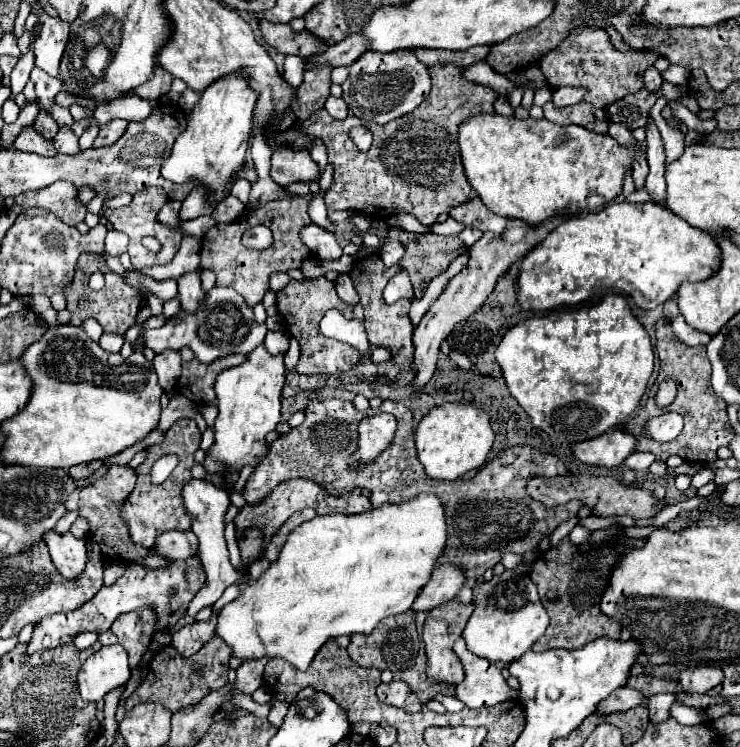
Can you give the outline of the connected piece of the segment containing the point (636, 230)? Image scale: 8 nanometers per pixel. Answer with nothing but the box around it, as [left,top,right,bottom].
[518,202,720,310]

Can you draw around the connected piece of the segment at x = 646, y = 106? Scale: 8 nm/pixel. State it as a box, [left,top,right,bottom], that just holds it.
[608,88,660,130]

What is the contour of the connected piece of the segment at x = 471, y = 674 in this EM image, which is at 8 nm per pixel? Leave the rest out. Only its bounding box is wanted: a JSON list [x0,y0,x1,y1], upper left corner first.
[454,638,518,708]

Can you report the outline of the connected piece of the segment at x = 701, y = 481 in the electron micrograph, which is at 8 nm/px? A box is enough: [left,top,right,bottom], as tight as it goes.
[692,468,714,488]

